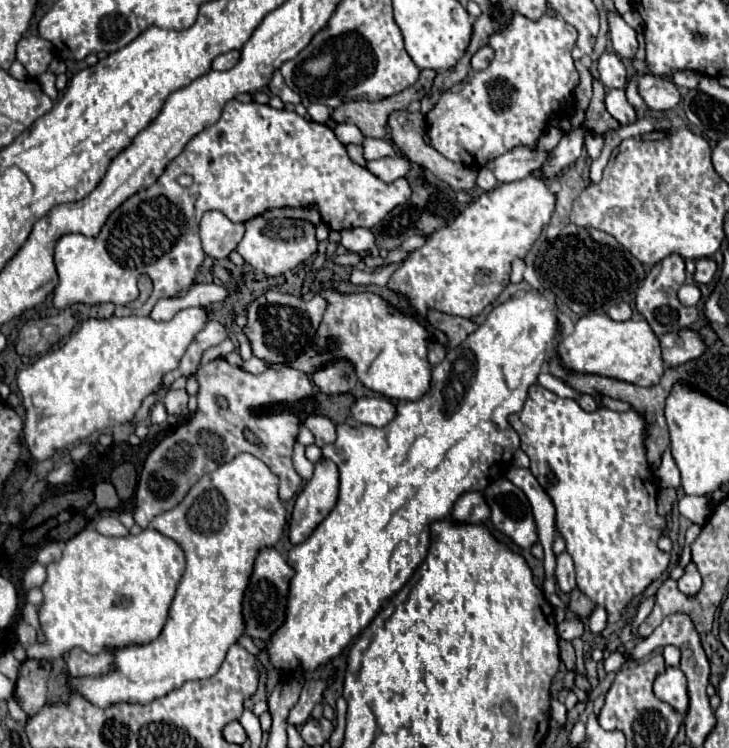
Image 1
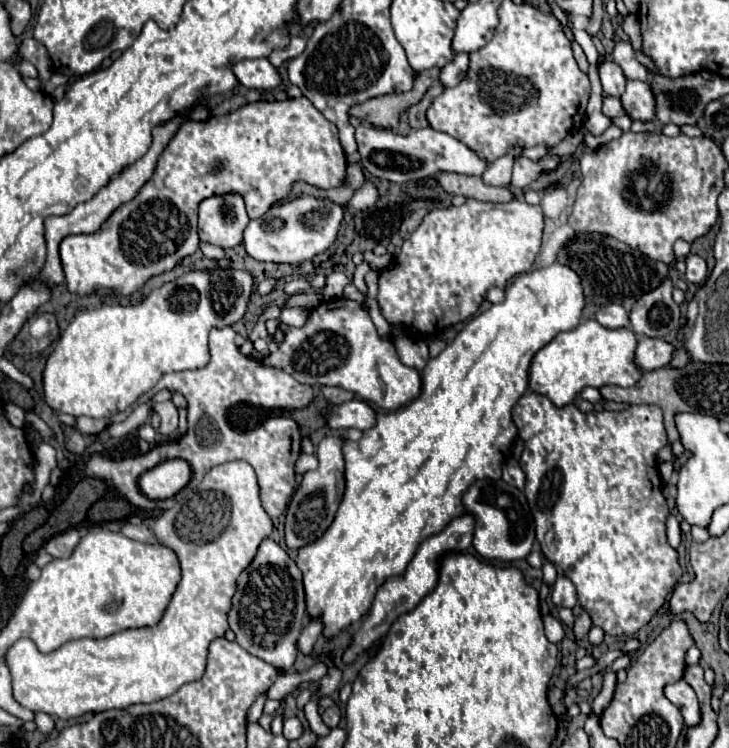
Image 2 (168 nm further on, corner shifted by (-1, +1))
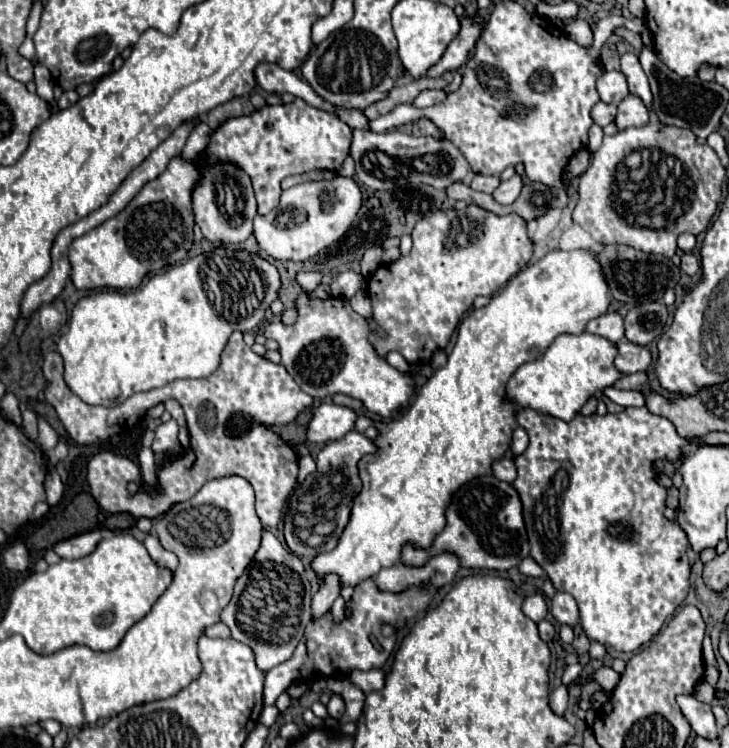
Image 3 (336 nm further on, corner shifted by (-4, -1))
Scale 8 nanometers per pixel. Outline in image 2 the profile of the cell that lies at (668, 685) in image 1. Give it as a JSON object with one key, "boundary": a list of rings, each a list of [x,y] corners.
{"boundary":[[[677,681],[673,685],[665,687],[665,697],[679,707],[687,727],[695,727],[701,721],[701,711],[699,711],[699,701],[695,697],[695,691],[687,685],[687,681]]]}

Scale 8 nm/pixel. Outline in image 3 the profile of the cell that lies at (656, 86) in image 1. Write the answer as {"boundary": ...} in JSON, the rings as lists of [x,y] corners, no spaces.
{"boundary":[[[628,95],[622,103],[618,103],[618,115],[616,115],[618,129],[644,127],[648,119],[650,119],[650,111],[642,103],[642,99],[638,99],[638,95]]]}

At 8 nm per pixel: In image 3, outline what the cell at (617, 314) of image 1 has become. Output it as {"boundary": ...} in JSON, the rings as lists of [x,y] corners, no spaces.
{"boundary":[[[608,311],[608,313],[592,319],[586,325],[586,331],[594,333],[594,335],[600,335],[600,337],[606,337],[608,341],[616,343],[624,337],[624,319],[616,311]]]}

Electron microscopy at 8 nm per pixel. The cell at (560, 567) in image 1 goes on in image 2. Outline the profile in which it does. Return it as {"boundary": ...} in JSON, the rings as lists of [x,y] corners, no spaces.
{"boundary":[[[557,577],[555,585],[551,589],[551,601],[557,607],[569,607],[569,609],[573,609],[577,605],[575,585],[571,585],[571,581],[567,577]]]}

